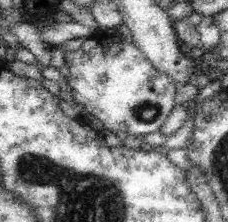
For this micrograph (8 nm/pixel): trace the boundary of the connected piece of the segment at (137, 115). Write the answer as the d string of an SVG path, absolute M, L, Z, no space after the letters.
M85 41L80 49L66 51L64 61L70 67L68 80L75 93L76 101L85 106L88 115L100 120L101 128L112 132L126 131L130 135L144 136L160 130L172 109L175 108L175 83L165 73L156 71L142 51L132 43L122 41L102 47L100 43L94 45L94 41Z

